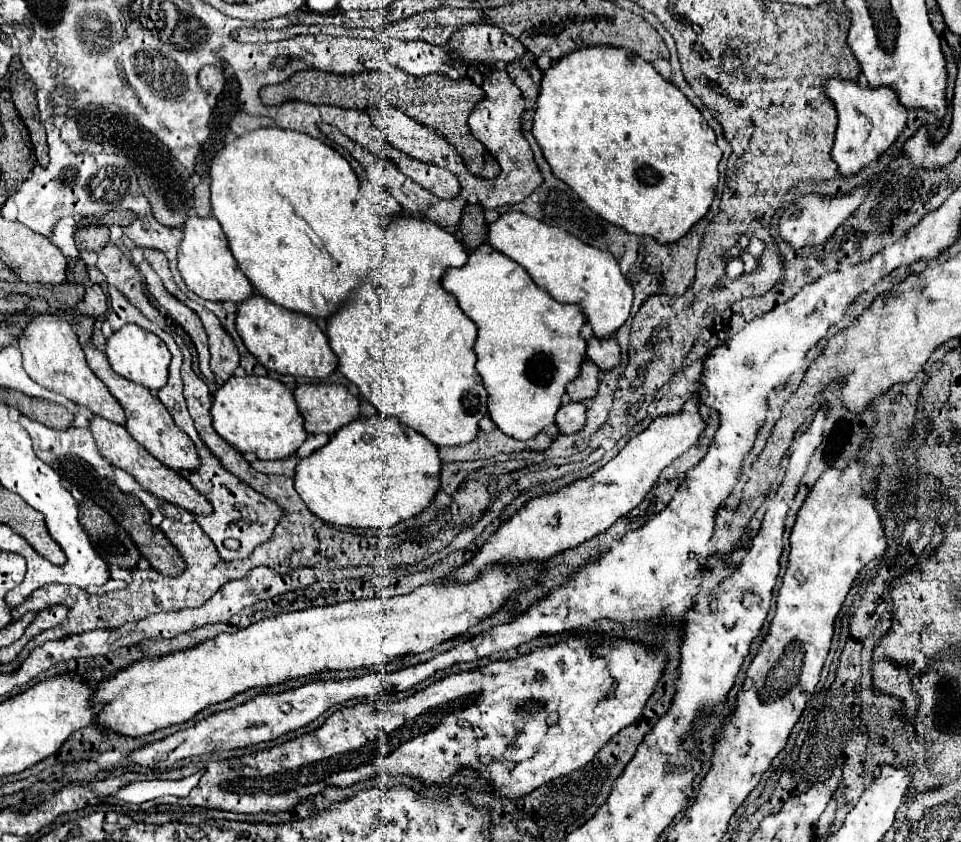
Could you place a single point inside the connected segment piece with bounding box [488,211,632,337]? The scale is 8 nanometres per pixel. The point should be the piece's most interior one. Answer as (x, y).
(572, 272)

